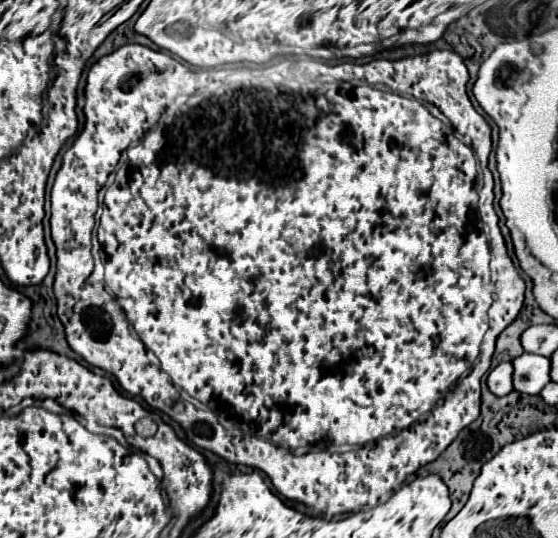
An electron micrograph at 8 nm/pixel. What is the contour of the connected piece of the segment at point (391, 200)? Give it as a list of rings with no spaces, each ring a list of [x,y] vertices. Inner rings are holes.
[[[128,43],[128,45],[122,45],[122,47],[120,47],[120,49],[116,49],[116,51],[114,51],[114,53],[110,53],[110,55],[106,55],[106,57],[102,57],[102,59],[98,59],[98,61],[96,61],[96,63],[94,63],[94,65],[92,65],[92,67],[90,67],[90,71],[88,71],[88,77],[86,77],[86,87],[84,87],[84,117],[86,117],[86,123],[84,123],[84,129],[82,129],[82,133],[80,133],[80,135],[78,135],[78,137],[76,137],[76,141],[74,141],[74,145],[72,145],[72,147],[70,147],[70,149],[68,149],[68,151],[66,151],[66,153],[64,153],[64,161],[62,161],[62,167],[60,167],[60,171],[58,171],[58,175],[56,175],[56,181],[54,181],[54,187],[52,187],[52,217],[50,217],[50,233],[52,233],[52,241],[54,241],[54,245],[56,245],[56,277],[54,277],[54,295],[56,295],[56,301],[58,301],[58,319],[60,319],[60,321],[62,321],[62,325],[64,325],[64,331],[66,331],[66,341],[68,341],[68,345],[70,345],[70,347],[72,347],[72,351],[74,351],[74,353],[78,353],[78,355],[80,355],[80,357],[82,357],[82,359],[84,359],[84,361],[86,361],[86,363],[90,363],[90,365],[92,365],[92,367],[98,367],[98,369],[102,369],[102,371],[106,371],[106,373],[110,373],[110,375],[114,375],[114,377],[116,377],[116,379],[118,379],[118,383],[120,383],[120,387],[122,387],[122,389],[124,389],[124,391],[128,391],[128,393],[130,393],[130,395],[140,395],[140,397],[142,397],[142,399],[144,399],[144,401],[146,401],[146,403],[148,403],[148,405],[150,405],[150,407],[154,407],[154,409],[158,409],[158,411],[162,411],[162,413],[166,413],[166,415],[168,415],[168,417],[172,417],[172,419],[174,419],[174,421],[176,421],[176,423],[180,423],[180,427],[182,427],[182,429],[184,429],[184,433],[186,433],[186,439],[188,439],[188,441],[192,441],[192,443],[194,443],[194,445],[196,445],[196,447],[200,447],[200,449],[206,449],[206,451],[212,451],[212,453],[216,453],[216,455],[218,455],[218,457],[222,457],[222,459],[226,459],[226,461],[228,461],[228,463],[236,463],[236,465],[248,465],[248,467],[254,467],[254,469],[260,469],[260,471],[264,471],[264,473],[266,473],[266,475],[268,475],[268,477],[270,477],[270,481],[272,481],[272,483],[274,483],[274,487],[276,487],[276,491],[278,491],[278,493],[280,493],[280,495],[284,495],[284,497],[286,497],[286,499],[292,499],[292,501],[300,501],[300,503],[304,503],[304,505],[308,505],[308,507],[316,507],[316,509],[318,509],[318,511],[320,511],[320,513],[324,513],[324,515],[328,515],[328,517],[332,517],[332,515],[340,515],[340,513],[354,513],[354,511],[362,511],[362,509],[368,509],[368,507],[374,507],[374,505],[378,505],[378,503],[380,503],[380,501],[384,501],[384,499],[386,499],[386,497],[388,497],[388,495],[390,495],[390,493],[392,493],[392,491],[394,491],[394,489],[398,489],[398,487],[400,487],[400,485],[402,485],[402,483],[404,483],[404,481],[406,481],[406,477],[408,477],[408,475],[412,475],[412,473],[416,473],[416,471],[418,471],[418,469],[420,469],[420,467],[424,467],[424,465],[428,465],[428,463],[432,463],[432,461],[434,461],[434,459],[436,459],[436,457],[438,457],[438,455],[440,455],[440,453],[442,453],[442,451],[444,451],[444,449],[446,449],[446,447],[448,447],[448,445],[450,445],[450,443],[452,443],[452,441],[454,441],[454,439],[456,439],[456,435],[458,435],[458,433],[460,433],[460,431],[462,431],[462,429],[464,429],[464,427],[468,427],[468,425],[470,425],[470,423],[472,423],[472,421],[474,421],[474,419],[476,419],[476,417],[478,417],[478,415],[480,415],[480,383],[478,383],[478,381],[480,381],[480,379],[482,379],[482,375],[484,375],[484,373],[486,373],[486,371],[488,371],[488,369],[490,369],[490,367],[491,367],[491,363],[492,363],[492,362],[491,362],[491,361],[492,361],[492,353],[494,353],[494,351],[495,351],[495,344],[496,344],[496,339],[497,339],[497,337],[498,337],[498,335],[500,335],[500,333],[502,333],[502,331],[504,331],[504,329],[506,329],[506,327],[508,327],[508,325],[510,325],[510,323],[512,323],[512,321],[514,321],[514,319],[516,319],[516,315],[518,315],[518,311],[520,311],[520,307],[522,307],[522,301],[524,301],[524,289],[526,289],[526,285],[524,285],[524,281],[522,281],[522,277],[520,277],[520,275],[518,275],[518,271],[516,271],[516,269],[514,269],[514,265],[512,265],[512,259],[510,259],[510,257],[508,257],[508,253],[506,253],[506,245],[504,245],[504,239],[502,239],[502,233],[500,233],[500,229],[498,229],[498,227],[494,227],[494,229],[492,229],[492,231],[490,231],[490,247],[488,247],[488,241],[486,241],[486,235],[484,235],[484,231],[482,231],[482,223],[480,223],[480,219],[478,219],[478,207],[476,207],[476,203],[478,203],[478,195],[494,195],[494,193],[492,193],[492,189],[494,189],[494,179],[492,179],[492,173],[490,173],[490,171],[488,171],[488,155],[490,155],[490,149],[492,149],[492,139],[490,139],[490,127],[488,127],[488,123],[486,123],[486,121],[484,121],[484,117],[482,117],[482,115],[478,115],[478,113],[476,113],[476,109],[474,109],[474,107],[472,107],[472,103],[470,103],[470,99],[468,99],[468,93],[466,93],[466,83],[468,83],[468,69],[466,69],[466,65],[464,65],[464,61],[462,61],[462,59],[460,59],[460,55],[458,55],[458,53],[454,53],[454,51],[432,51],[432,53],[426,53],[426,55],[416,55],[416,57],[408,57],[408,59],[400,59],[400,61],[388,61],[388,59],[376,59],[376,61],[370,61],[370,63],[366,63],[366,65],[356,65],[356,63],[348,63],[348,62],[342,62],[342,63],[340,63],[340,64],[337,64],[337,65],[334,65],[334,67],[332,67],[332,65],[330,65],[330,64],[329,64],[329,63],[327,63],[327,62],[325,62],[325,63],[324,63],[324,62],[323,62],[323,61],[320,61],[320,60],[314,60],[314,59],[309,59],[309,61],[308,61],[308,59],[302,59],[302,60],[301,60],[301,61],[300,61],[300,60],[299,60],[299,59],[293,59],[293,63],[292,63],[292,62],[291,62],[291,61],[290,61],[290,60],[288,60],[288,59],[283,59],[283,60],[281,60],[281,61],[280,61],[280,62],[279,62],[279,63],[277,63],[277,65],[276,65],[276,64],[273,64],[273,65],[271,65],[271,67],[267,67],[267,66],[263,66],[263,67],[261,67],[261,68],[259,68],[259,67],[253,67],[253,68],[250,68],[250,67],[245,67],[245,70],[244,70],[244,68],[221,68],[221,69],[205,69],[205,70],[193,70],[193,71],[190,71],[190,69],[188,69],[188,67],[186,67],[186,65],[182,65],[182,63],[180,63],[180,61],[176,61],[176,59],[174,59],[174,57],[170,57],[170,55],[166,55],[166,53],[162,53],[162,51],[154,51],[154,49],[150,49],[150,47],[142,47],[142,45],[134,45],[134,43]],[[350,79],[364,79],[364,81],[366,81],[366,85],[348,85],[348,81],[350,81]],[[372,83],[382,83],[382,85],[386,85],[386,87],[390,87],[390,91],[380,91],[380,89],[376,89],[376,87],[372,87]],[[178,95],[192,95],[192,97],[190,97],[190,99],[186,99],[186,103],[182,103],[182,105],[178,105],[178,107],[176,107],[176,109],[168,109],[168,113],[166,113],[166,115],[164,115],[164,117],[162,117],[162,119],[160,119],[160,115],[162,115],[162,111],[166,111],[166,107],[168,107],[168,105],[170,105],[170,103],[172,103],[172,101],[174,101],[174,99],[176,99],[176,97],[178,97]],[[420,101],[424,101],[424,103],[432,103],[432,105],[436,105],[436,107],[438,107],[438,109],[440,109],[440,111],[442,111],[442,113],[444,113],[444,115],[446,115],[446,117],[448,117],[448,121],[450,121],[450,123],[452,123],[452,127],[454,127],[454,129],[456,129],[456,131],[458,131],[458,133],[460,133],[460,135],[464,135],[464,137],[468,137],[468,141],[470,141],[470,147],[472,147],[472,149],[474,149],[474,151],[476,151],[476,155],[478,155],[478,161],[480,161],[480,169],[482,169],[482,187],[478,187],[478,193],[476,193],[476,189],[474,189],[474,179],[476,179],[476,159],[474,159],[474,153],[472,153],[472,149],[470,149],[470,147],[468,147],[468,145],[464,145],[464,143],[462,143],[462,141],[458,141],[458,139],[456,139],[456,137],[454,137],[454,133],[452,133],[452,129],[450,129],[450,127],[446,127],[446,125],[444,125],[444,123],[442,123],[442,121],[438,121],[438,119],[436,119],[436,117],[434,117],[434,115],[430,115],[430,113],[428,113],[428,109],[426,109],[426,107],[424,107],[424,105],[422,105],[422,103],[420,103]],[[322,113],[324,113],[324,117],[332,117],[332,119],[330,119],[330,123],[326,123],[326,119],[324,119],[324,121],[322,121],[322,119],[320,119],[320,115],[322,115]],[[256,129],[264,129],[264,131],[272,131],[272,129],[278,129],[278,131],[284,131],[284,129],[288,129],[288,131],[286,131],[286,133],[290,133],[290,135],[292,135],[292,133],[294,133],[294,129],[296,129],[296,137],[298,137],[298,141],[300,141],[300,147],[296,147],[296,143],[294,143],[294,139],[282,139],[282,137],[252,137],[252,135],[254,135],[254,133],[256,133]],[[124,149],[128,149],[128,159],[126,159],[126,163],[124,163],[124,165],[122,165],[122,169],[120,169],[120,171],[118,171],[118,173],[116,173],[116,181],[114,181],[114,185],[112,185],[112,187],[108,187],[108,191],[106,191],[106,197],[104,197],[104,211],[102,211],[102,209],[98,209],[98,208],[99,208],[99,202],[98,202],[98,191],[100,191],[100,189],[102,189],[102,185],[104,185],[104,183],[106,183],[106,179],[108,179],[108,175],[110,175],[110,173],[112,173],[112,171],[114,171],[114,167],[116,167],[116,163],[118,163],[118,159],[120,159],[120,153],[122,153],[122,151],[124,151]],[[476,359],[478,359],[478,363],[476,363],[476,365],[474,365],[474,367],[472,367],[472,371],[470,371],[470,373],[468,373],[468,375],[466,375],[466,377],[464,377],[464,381],[462,381],[462,385],[460,385],[460,383],[458,383],[458,379],[460,379],[460,377],[462,377],[462,375],[464,375],[464,373],[466,373],[466,371],[468,371],[468,369],[470,369],[470,365],[472,365],[472,363],[474,363],[474,361],[476,361]],[[176,385],[178,385],[178,387],[182,387],[182,389],[184,389],[184,391],[186,391],[186,393],[188,393],[188,395],[190,395],[190,397],[192,397],[192,399],[196,399],[196,401],[198,401],[198,407],[196,407],[196,405],[194,405],[194,403],[190,403],[190,401],[184,401],[184,399],[182,399],[182,397],[180,397],[180,391],[178,391],[178,389],[176,389]],[[440,399],[444,399],[444,403],[442,403],[442,405],[440,405],[440,407],[434,407],[434,405],[436,405],[436,403],[438,403],[438,401],[440,401]],[[342,445],[350,445],[350,449],[348,449],[348,451],[336,451],[336,449],[338,449],[338,447],[342,447]]]

